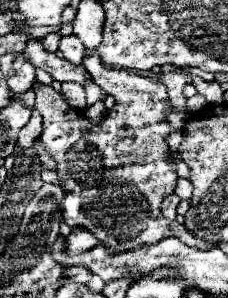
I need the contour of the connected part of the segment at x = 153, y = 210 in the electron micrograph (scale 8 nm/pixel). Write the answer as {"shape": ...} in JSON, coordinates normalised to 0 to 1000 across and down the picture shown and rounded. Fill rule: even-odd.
{"shape":[[[421,174],[368,185],[360,218],[461,309],[518,309],[509,352],[439,413],[404,413],[377,386],[316,366],[228,292],[149,279],[149,366],[175,372],[193,406],[175,473],[246,540],[263,628],[289,648],[281,748],[404,775],[482,842],[596,836],[719,795],[781,795],[816,822],[930,836],[904,809],[842,795],[807,755],[737,742],[702,715],[711,668],[763,641],[781,601],[728,480],[728,460],[763,433],[728,399],[728,379],[754,366],[728,285],[596,245],[474,228]]]}

